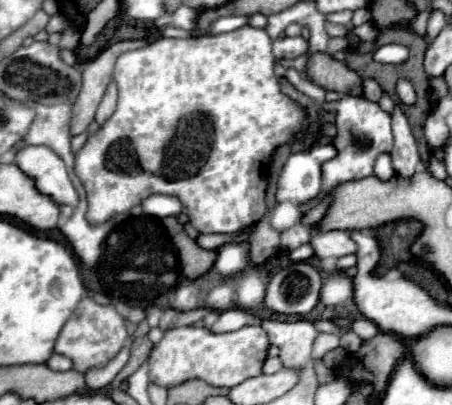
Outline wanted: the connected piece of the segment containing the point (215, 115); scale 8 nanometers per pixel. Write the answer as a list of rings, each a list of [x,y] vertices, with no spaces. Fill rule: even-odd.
[[[244,25],[236,31],[222,35],[202,35],[192,39],[156,39],[142,49],[120,55],[114,69],[114,79],[118,85],[118,107],[114,115],[96,133],[88,137],[86,145],[76,155],[76,175],[84,183],[88,197],[88,221],[96,225],[104,223],[114,213],[128,211],[130,207],[138,205],[140,201],[144,201],[154,193],[166,193],[166,195],[176,195],[182,201],[182,205],[188,209],[192,227],[196,227],[200,233],[236,233],[256,225],[266,215],[264,193],[268,185],[268,169],[270,169],[272,153],[276,147],[288,143],[292,139],[292,133],[296,133],[296,125],[300,125],[300,109],[296,109],[298,103],[280,91],[278,79],[274,75],[276,59],[280,59],[276,51],[276,41],[270,39],[264,29],[254,29],[250,25]]]

